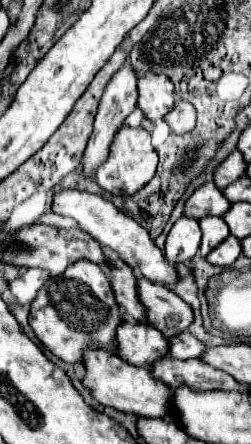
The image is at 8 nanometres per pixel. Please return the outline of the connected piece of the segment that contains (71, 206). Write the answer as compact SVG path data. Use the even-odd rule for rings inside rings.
M68 188L68 190L60 190L60 192L54 194L54 198L52 198L52 212L76 220L76 224L84 232L88 232L102 246L108 246L112 252L116 252L120 258L124 258L124 262L128 266L138 270L148 280L152 280L156 284L164 284L164 286L168 286L168 284L178 280L174 264L170 264L164 258L164 252L148 236L148 230L142 228L132 216L126 216L124 212L120 212L110 200L106 200L106 198L98 196L98 194L90 194L90 192L82 192L82 190L76 190L76 188Z

